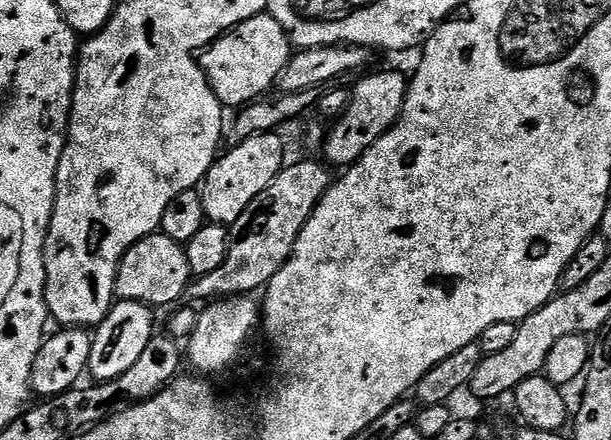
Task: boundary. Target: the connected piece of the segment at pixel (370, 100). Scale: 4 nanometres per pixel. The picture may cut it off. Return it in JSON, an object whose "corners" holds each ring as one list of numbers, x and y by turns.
{"corners":[[374,72,371,76,364,77,355,88,352,88,348,106,341,116,333,121,331,128,334,129,331,132,329,129,325,137,324,149,326,148,327,156,325,159,331,165,357,164,362,155,400,118,407,83,407,77,405,75,402,77,398,72]]}

